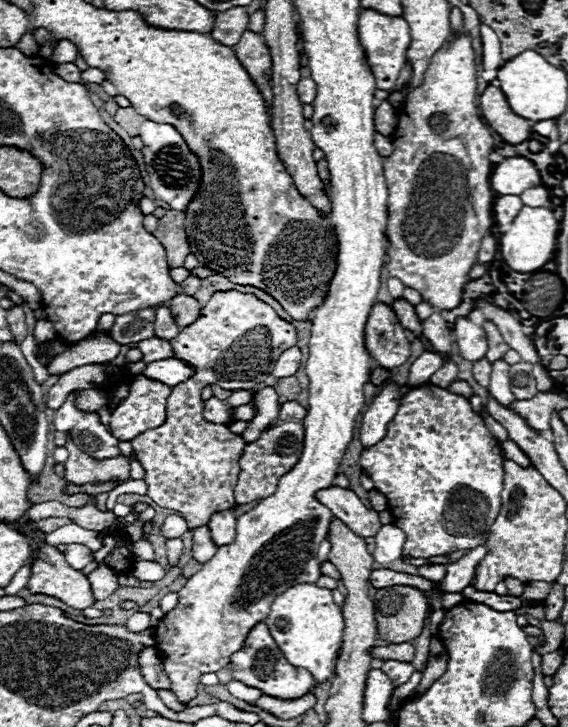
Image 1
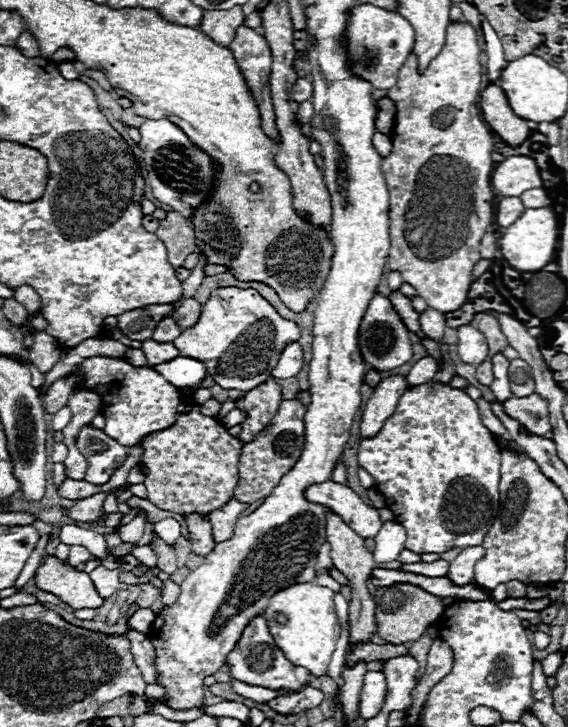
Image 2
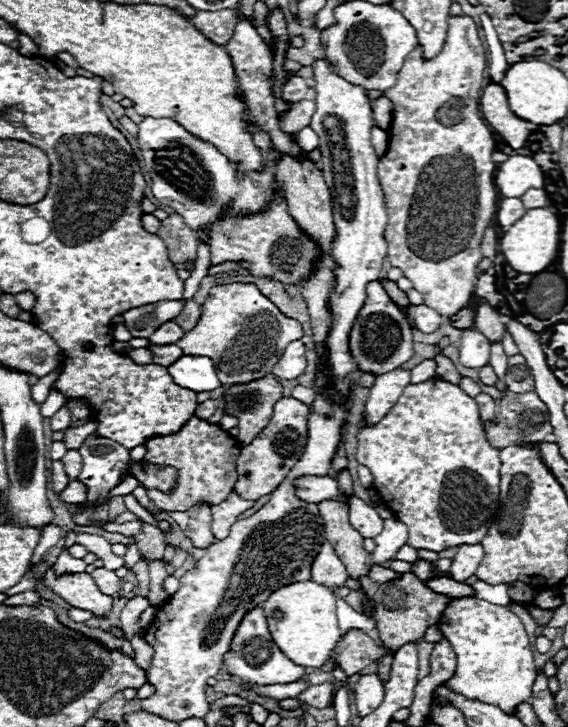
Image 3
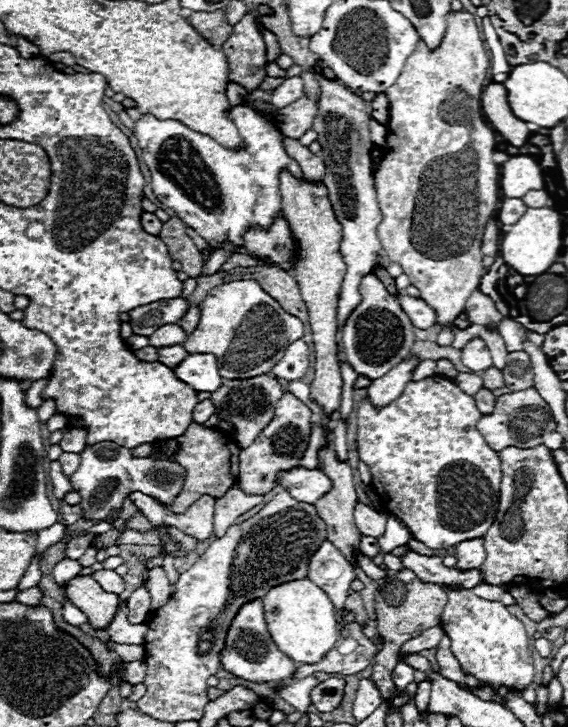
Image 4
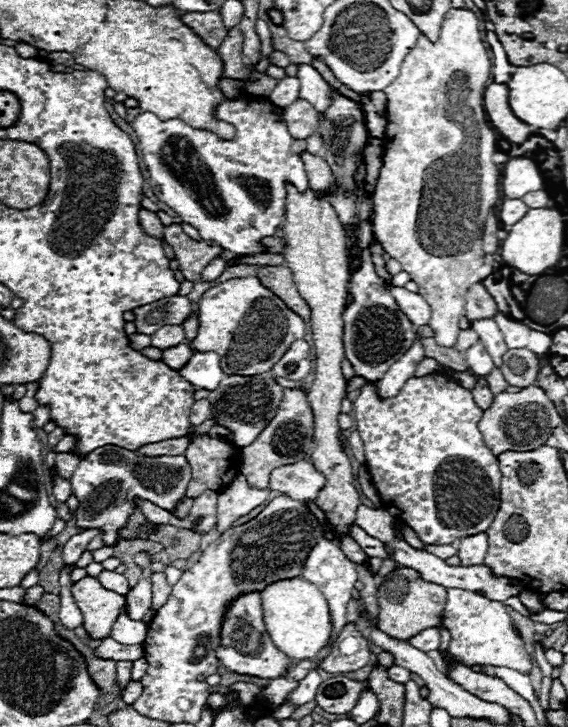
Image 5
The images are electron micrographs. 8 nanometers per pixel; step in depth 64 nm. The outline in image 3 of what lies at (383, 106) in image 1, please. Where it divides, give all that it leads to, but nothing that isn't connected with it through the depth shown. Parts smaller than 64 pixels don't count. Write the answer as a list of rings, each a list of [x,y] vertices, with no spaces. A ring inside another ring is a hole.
[[[380,96],[372,102],[372,112],[374,112],[374,124],[382,130],[388,130],[390,126],[390,120],[392,120],[392,102],[386,98],[386,96]]]

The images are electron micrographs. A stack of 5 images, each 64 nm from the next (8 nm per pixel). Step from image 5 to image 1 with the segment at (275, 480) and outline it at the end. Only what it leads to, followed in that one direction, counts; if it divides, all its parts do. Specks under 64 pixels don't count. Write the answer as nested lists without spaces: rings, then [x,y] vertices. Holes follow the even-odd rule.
[[[330,486],[326,490],[318,490],[316,494],[318,502],[328,506],[336,518],[340,518],[354,534],[362,538],[376,536],[382,522],[378,518],[378,512],[366,508],[362,500],[348,488]]]

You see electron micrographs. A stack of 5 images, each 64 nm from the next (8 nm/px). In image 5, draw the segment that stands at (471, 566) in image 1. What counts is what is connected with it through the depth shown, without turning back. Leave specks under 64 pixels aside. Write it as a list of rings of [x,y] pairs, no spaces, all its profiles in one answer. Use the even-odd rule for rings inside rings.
[[[486,532],[474,534],[474,536],[470,536],[470,538],[462,538],[462,540],[460,540],[460,548],[458,548],[460,564],[462,564],[462,566],[484,564],[486,550],[488,550],[488,536],[486,536]]]

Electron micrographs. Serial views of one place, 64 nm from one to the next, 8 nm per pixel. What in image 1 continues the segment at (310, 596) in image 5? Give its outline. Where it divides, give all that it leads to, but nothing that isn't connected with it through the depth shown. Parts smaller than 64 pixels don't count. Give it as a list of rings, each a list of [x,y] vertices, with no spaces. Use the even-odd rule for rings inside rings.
[[[316,584],[292,586],[274,598],[266,626],[286,660],[290,660],[296,668],[306,668],[316,682],[324,682],[334,676],[336,652],[344,634],[344,618],[332,600],[332,590],[318,588]]]

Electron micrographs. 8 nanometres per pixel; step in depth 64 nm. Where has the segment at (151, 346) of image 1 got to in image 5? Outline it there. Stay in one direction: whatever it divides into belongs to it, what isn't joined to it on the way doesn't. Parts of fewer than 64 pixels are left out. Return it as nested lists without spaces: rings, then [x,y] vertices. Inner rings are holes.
[[[178,344],[178,346],[162,350],[162,362],[166,366],[170,366],[172,370],[180,370],[182,364],[186,364],[192,358],[192,354],[194,352],[186,344]]]

